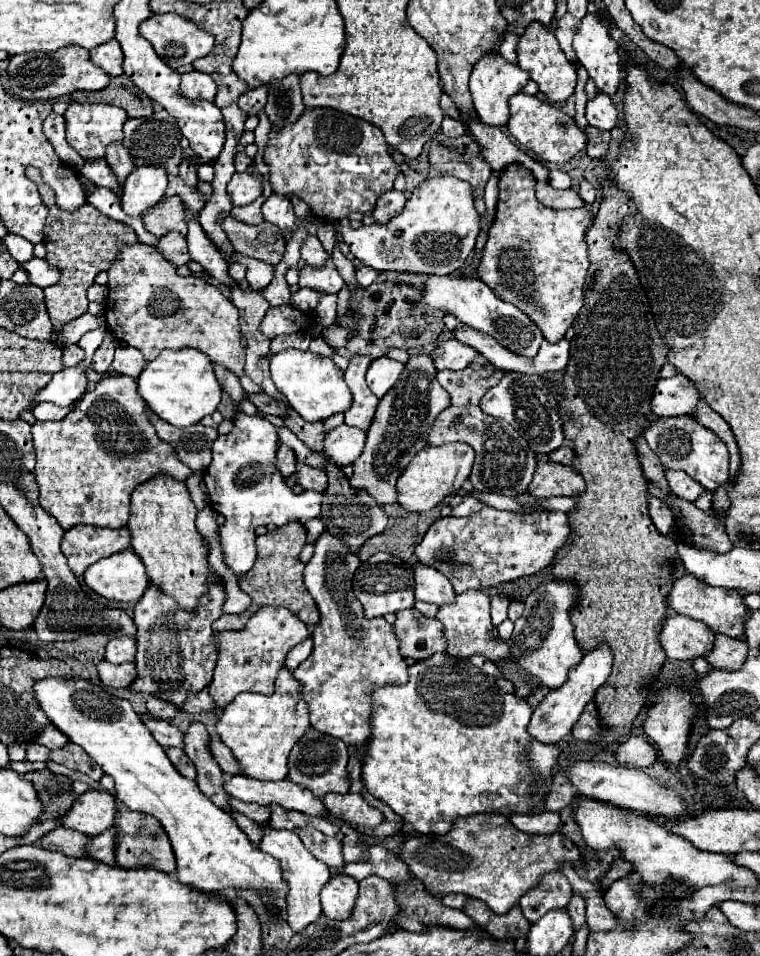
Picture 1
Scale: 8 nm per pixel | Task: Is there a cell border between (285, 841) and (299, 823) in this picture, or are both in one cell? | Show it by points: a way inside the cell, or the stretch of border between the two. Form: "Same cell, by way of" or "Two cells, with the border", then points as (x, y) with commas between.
Two cells, with the border (268, 823), (269, 828), (295, 832), (305, 845), (305, 848), (317, 860), (324, 862), (334, 871)

